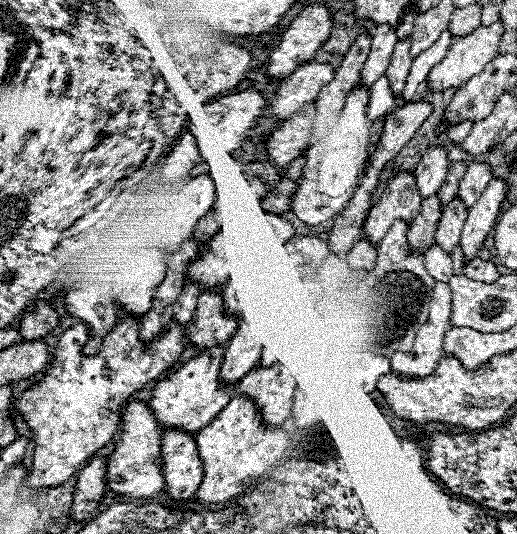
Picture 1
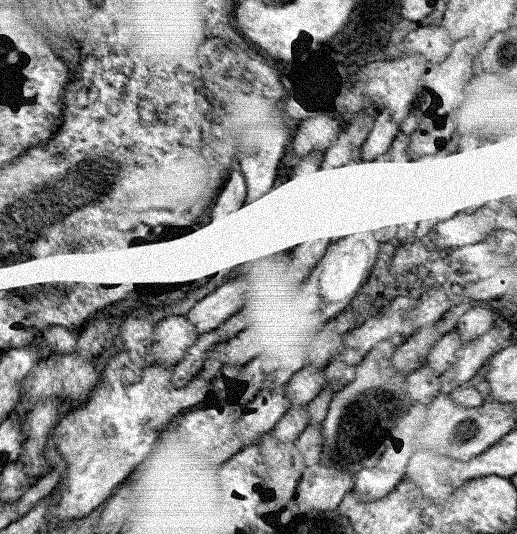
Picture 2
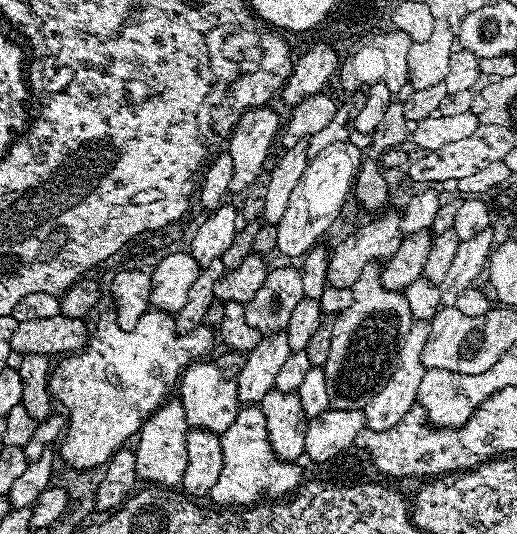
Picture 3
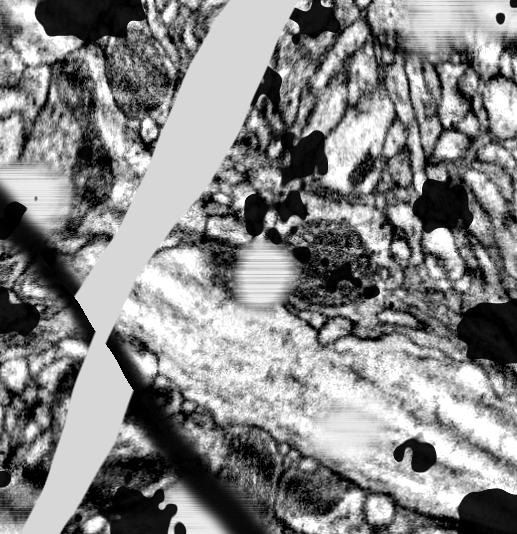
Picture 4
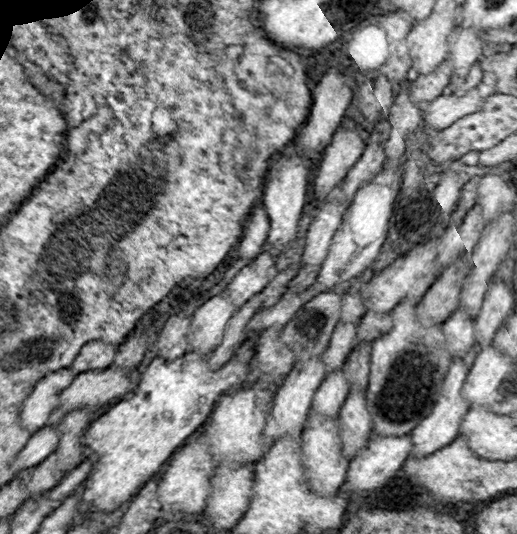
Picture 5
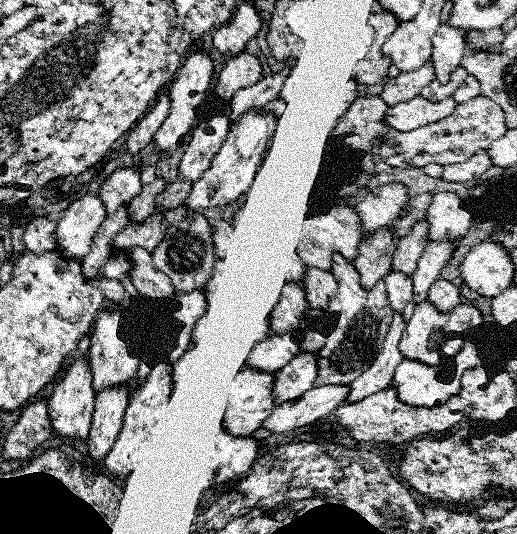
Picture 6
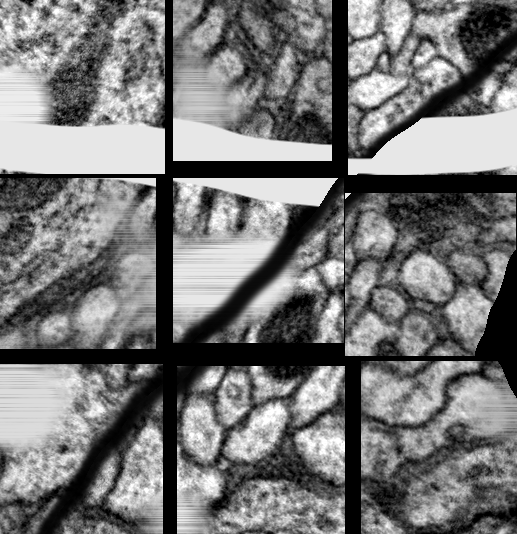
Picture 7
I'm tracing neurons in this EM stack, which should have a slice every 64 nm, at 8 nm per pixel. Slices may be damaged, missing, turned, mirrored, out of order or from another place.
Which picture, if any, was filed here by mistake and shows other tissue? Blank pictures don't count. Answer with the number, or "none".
4

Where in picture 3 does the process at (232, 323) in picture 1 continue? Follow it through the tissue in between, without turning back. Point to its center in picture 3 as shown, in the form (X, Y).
(234, 329)

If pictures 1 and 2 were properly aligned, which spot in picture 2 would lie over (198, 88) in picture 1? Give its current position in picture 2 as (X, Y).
(234, 111)

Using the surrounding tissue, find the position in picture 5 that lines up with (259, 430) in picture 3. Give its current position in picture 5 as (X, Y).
(300, 456)

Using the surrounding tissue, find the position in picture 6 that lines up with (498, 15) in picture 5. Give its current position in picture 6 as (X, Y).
(491, 12)

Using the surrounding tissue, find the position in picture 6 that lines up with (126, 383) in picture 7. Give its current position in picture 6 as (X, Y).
(96, 283)

